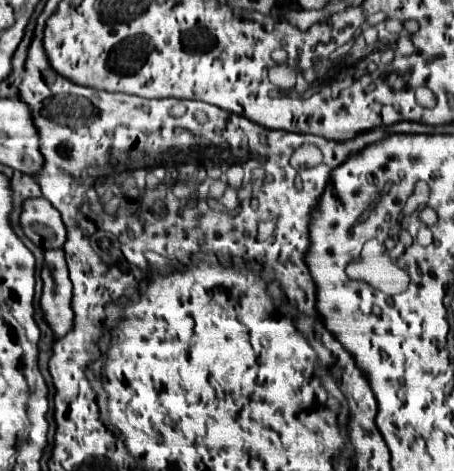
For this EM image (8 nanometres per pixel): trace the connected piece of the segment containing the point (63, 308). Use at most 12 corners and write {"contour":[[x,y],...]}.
{"contour":[[61,249],[45,251],[43,319],[55,337],[71,329],[71,279]]}

